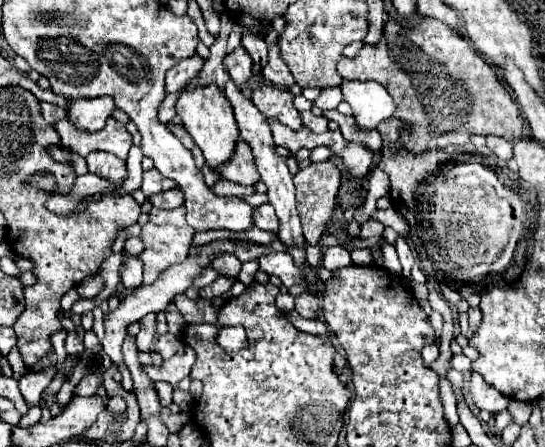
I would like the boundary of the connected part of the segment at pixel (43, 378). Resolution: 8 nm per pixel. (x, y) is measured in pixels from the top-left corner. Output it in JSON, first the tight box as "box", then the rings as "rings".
{"box":[18,365,56,405],"rings":[[[52,365],[50,369],[44,369],[44,371],[30,371],[20,379],[18,387],[20,387],[20,393],[24,395],[28,405],[40,403],[40,395],[50,385],[54,375],[56,375],[56,367]]]}

